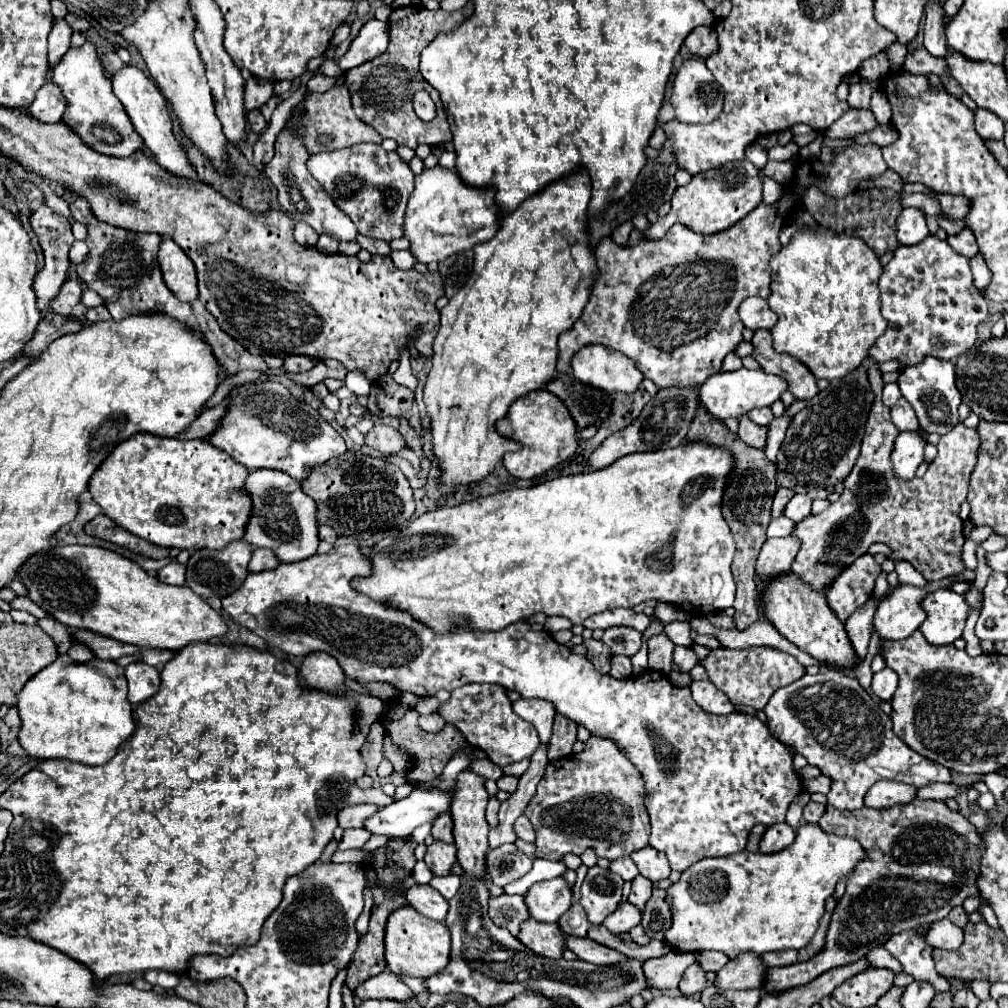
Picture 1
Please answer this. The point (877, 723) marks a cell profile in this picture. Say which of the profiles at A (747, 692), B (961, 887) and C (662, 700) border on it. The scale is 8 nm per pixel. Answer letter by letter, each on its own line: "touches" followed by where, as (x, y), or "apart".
A: touches (782, 687)
B: touches (844, 809)
C: touches (775, 737)

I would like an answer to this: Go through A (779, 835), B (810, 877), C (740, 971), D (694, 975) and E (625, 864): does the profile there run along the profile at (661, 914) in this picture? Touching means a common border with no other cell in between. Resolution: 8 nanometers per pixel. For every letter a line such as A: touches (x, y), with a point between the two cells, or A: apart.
A: apart
B: touches (670, 911)
C: apart
D: apart
E: apart

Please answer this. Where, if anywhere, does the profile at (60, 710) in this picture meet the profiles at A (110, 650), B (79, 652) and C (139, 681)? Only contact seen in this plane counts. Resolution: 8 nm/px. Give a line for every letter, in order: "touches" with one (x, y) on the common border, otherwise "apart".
A: touches (105, 659)
B: touches (79, 661)
C: touches (127, 688)

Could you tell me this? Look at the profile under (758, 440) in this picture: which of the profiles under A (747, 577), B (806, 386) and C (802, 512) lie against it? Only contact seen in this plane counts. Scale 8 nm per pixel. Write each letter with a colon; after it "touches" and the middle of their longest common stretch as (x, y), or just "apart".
A: touches (747, 443)
B: apart
C: apart

